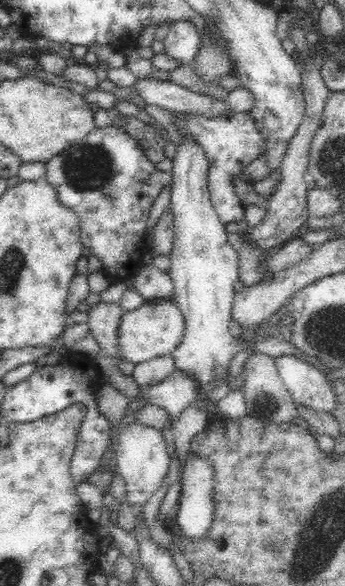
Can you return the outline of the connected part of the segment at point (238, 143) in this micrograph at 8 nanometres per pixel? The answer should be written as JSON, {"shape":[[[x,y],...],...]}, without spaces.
{"shape":[[[173,111],[173,127],[184,137],[191,137],[207,157],[209,165],[207,172],[207,191],[209,201],[215,209],[219,220],[226,225],[229,222],[239,222],[244,218],[245,206],[241,205],[231,176],[239,176],[239,172],[250,162],[253,162],[263,150],[270,148],[270,142],[261,135],[255,127],[255,119],[246,112],[234,112],[230,117],[221,115],[207,118],[201,115],[181,114]]]}

